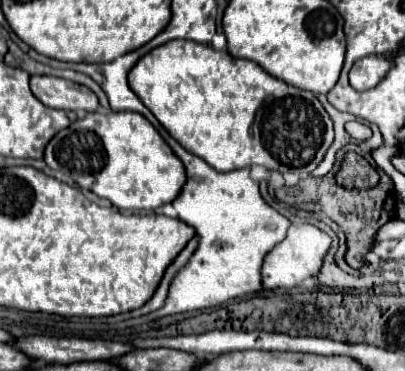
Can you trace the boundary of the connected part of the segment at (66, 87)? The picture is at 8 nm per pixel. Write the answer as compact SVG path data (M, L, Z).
M32 75L30 79L32 93L48 107L62 111L96 111L98 97L82 85L64 81L60 77L50 75Z

